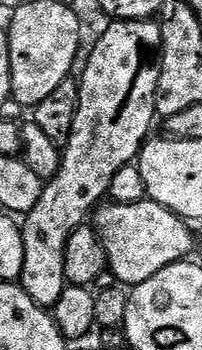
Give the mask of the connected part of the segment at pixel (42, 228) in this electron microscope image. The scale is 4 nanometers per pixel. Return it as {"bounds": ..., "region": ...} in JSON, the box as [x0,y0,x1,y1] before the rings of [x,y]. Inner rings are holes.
{"bounds":[18,19,162,309],"region":[[[117,19],[109,24],[109,27],[101,33],[100,40],[93,45],[84,72],[78,75],[80,85],[78,113],[74,117],[72,131],[62,147],[60,171],[53,179],[45,182],[38,205],[34,205],[34,209],[30,209],[23,216],[24,221],[22,220],[25,264],[22,265],[18,283],[39,307],[45,309],[51,309],[56,304],[68,283],[66,241],[70,241],[70,233],[85,226],[93,212],[101,206],[110,189],[110,181],[114,181],[114,173],[118,173],[118,169],[122,169],[139,156],[141,147],[149,138],[148,130],[152,127],[152,119],[157,118],[156,90],[162,49],[162,29],[159,22],[152,19]]]}

